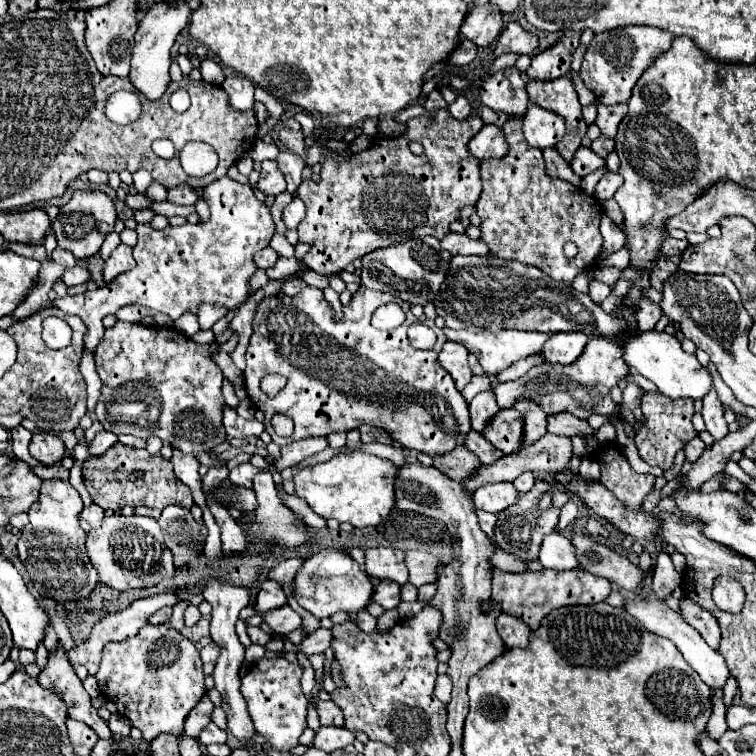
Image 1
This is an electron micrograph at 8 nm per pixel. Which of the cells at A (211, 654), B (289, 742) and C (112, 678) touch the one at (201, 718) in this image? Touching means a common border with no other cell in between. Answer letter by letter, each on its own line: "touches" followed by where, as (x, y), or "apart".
A: apart
B: apart
C: touches (188, 713)

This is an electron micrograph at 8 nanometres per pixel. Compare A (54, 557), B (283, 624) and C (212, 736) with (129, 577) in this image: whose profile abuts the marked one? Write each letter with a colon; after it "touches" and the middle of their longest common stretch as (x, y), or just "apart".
A: touches (87, 554)
B: apart
C: apart

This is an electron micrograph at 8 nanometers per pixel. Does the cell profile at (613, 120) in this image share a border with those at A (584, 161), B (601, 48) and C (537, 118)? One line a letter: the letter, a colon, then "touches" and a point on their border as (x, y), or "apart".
A: apart
B: touches (611, 104)
C: apart

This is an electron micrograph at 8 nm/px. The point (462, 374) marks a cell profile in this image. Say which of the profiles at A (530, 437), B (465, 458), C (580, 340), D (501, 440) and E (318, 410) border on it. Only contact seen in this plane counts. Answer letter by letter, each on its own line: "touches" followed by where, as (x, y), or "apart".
A: apart
B: apart
C: apart
D: apart
E: touches (446, 370)

